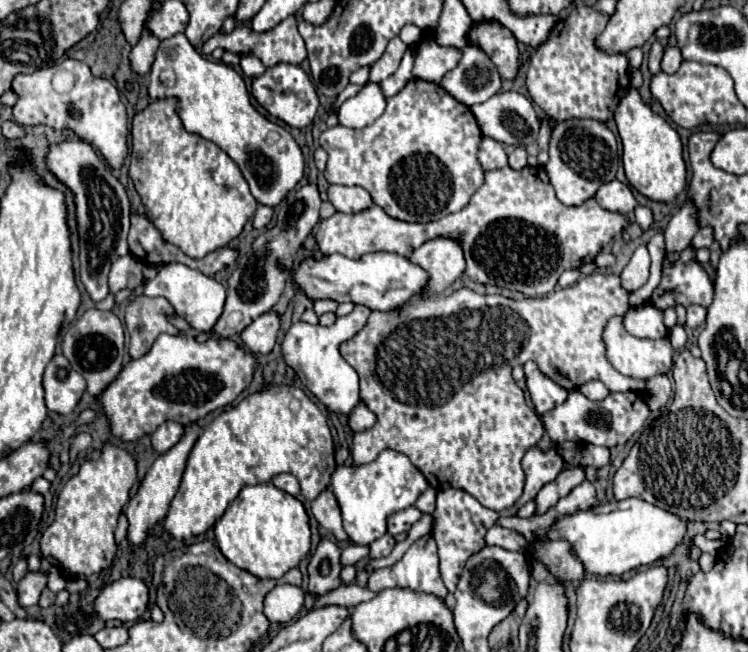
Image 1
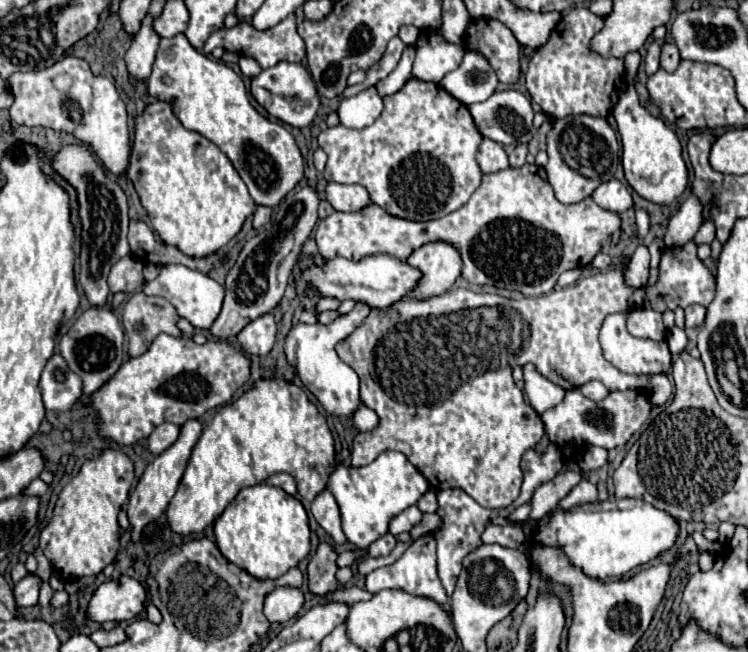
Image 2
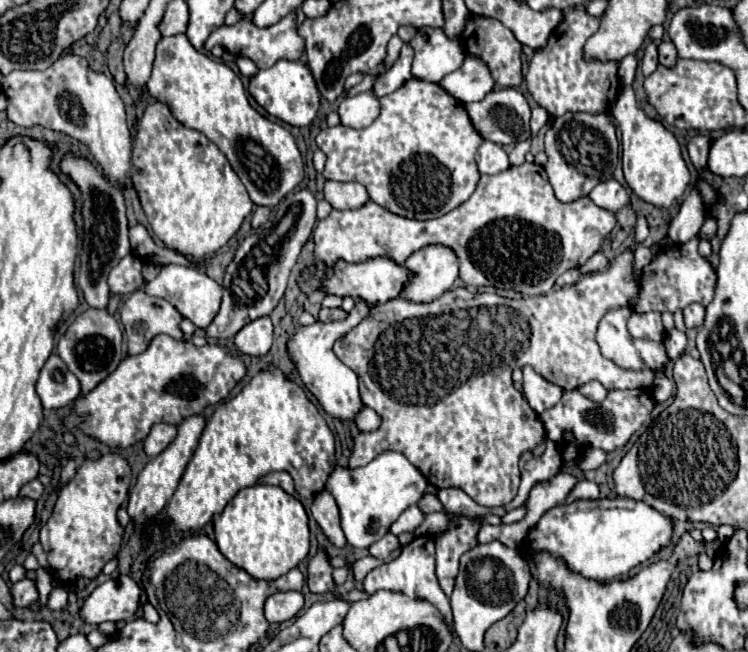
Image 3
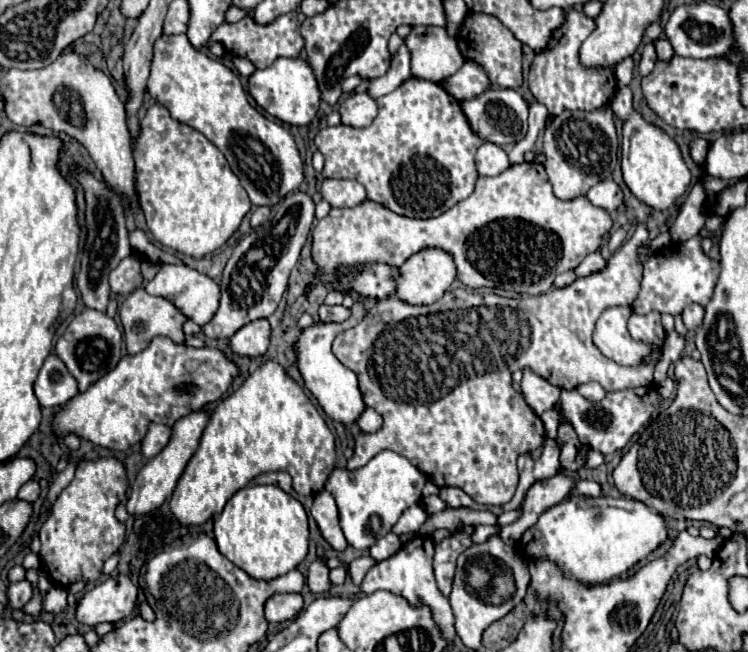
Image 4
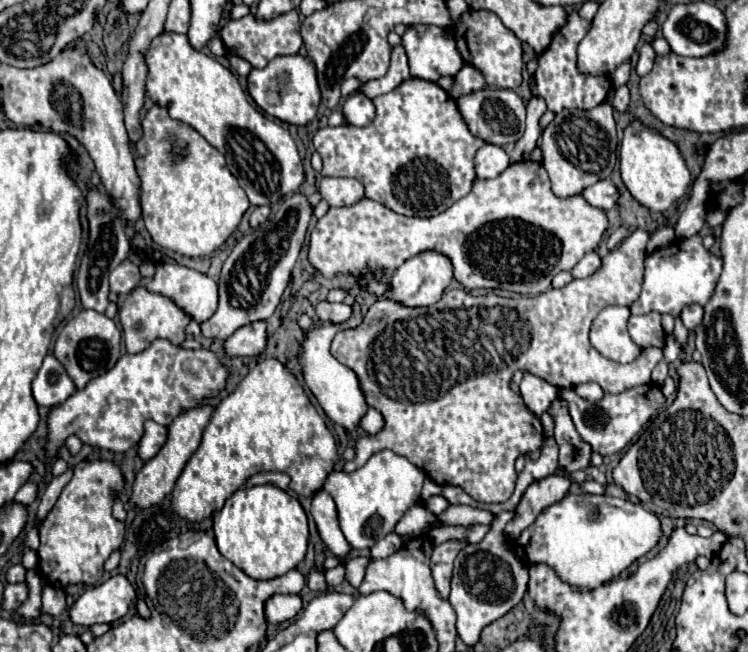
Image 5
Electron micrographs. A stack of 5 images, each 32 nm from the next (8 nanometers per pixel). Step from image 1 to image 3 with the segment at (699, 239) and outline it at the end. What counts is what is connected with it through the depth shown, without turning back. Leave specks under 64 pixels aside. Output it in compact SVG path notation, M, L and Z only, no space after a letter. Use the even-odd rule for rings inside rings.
M708 216L708 218L706 218L706 222L704 222L704 226L702 226L702 232L698 234L698 238L700 238L700 240L710 240L710 238L716 234L716 230L718 230L716 218Z

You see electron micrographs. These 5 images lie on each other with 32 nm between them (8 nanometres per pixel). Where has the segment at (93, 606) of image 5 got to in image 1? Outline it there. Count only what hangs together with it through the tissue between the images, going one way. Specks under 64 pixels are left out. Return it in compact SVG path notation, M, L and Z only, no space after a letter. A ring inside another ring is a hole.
M120 578L104 584L92 602L94 616L100 620L136 622L148 610L148 588L138 578Z

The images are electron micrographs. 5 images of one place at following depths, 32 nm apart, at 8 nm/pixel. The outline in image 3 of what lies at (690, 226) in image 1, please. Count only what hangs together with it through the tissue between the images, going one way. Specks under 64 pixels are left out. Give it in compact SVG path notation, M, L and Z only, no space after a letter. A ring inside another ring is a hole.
M692 188L688 198L684 200L680 212L670 222L668 242L670 244L684 244L684 242L688 242L690 238L694 238L700 232L704 220L706 220L706 214L704 214L702 196L700 196L698 188Z

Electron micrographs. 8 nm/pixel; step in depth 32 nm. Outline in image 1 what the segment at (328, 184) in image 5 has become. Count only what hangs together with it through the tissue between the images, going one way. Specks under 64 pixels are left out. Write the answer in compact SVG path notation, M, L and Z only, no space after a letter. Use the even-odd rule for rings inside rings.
M332 184L328 188L328 202L338 210L346 214L362 212L372 206L370 194L362 186L340 186Z

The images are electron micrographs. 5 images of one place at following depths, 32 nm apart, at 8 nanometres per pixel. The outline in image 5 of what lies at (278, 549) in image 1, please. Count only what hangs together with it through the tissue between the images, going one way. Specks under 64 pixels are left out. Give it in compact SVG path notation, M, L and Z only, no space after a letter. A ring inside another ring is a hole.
M276 486L240 488L226 500L224 508L214 514L214 536L220 554L226 556L234 566L244 570L254 580L272 580L296 568L296 564L304 560L308 546L308 518L300 502Z

